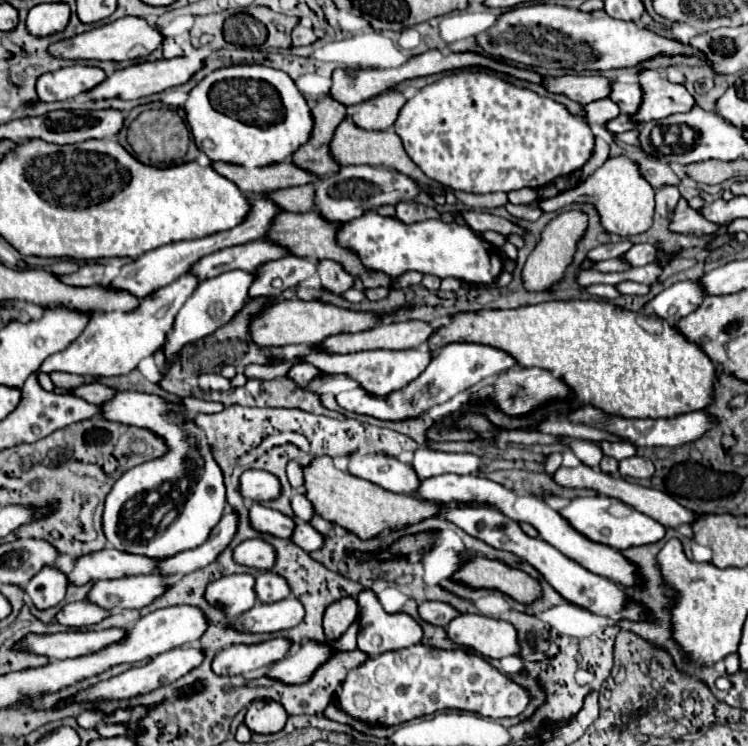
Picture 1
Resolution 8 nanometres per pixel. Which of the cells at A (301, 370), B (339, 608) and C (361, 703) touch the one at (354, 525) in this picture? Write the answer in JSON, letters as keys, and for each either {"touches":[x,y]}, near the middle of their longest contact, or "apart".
{"A":"apart","B":"apart","C":"apart"}

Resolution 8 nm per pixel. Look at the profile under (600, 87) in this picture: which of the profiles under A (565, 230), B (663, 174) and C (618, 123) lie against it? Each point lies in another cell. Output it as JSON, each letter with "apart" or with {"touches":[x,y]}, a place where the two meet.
{"A":"apart","B":"apart","C":"apart"}

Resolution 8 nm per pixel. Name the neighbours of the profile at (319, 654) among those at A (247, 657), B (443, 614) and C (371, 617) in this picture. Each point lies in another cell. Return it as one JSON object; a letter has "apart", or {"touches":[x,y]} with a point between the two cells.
{"A":{"touches":[277,661]},"B":"apart","C":{"touches":[357,634]}}

